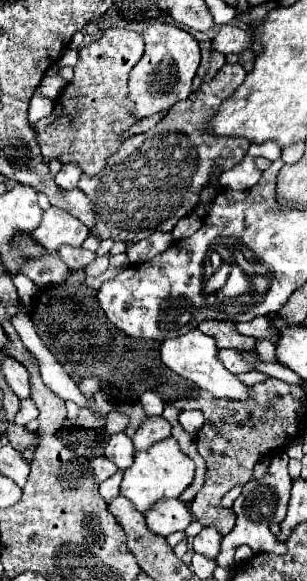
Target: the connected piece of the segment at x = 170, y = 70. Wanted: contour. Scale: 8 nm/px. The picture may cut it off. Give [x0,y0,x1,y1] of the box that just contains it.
[129,22,199,120]

